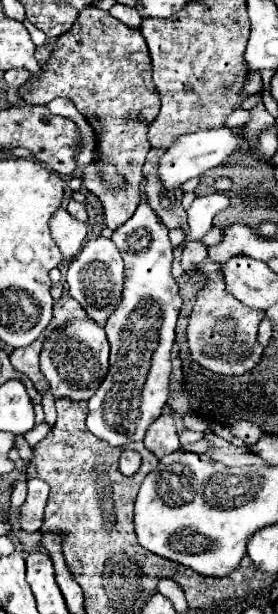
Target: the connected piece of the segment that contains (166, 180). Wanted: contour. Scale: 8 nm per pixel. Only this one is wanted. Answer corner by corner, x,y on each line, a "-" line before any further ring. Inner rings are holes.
204,129
204,131
194,131
178,137
160,157
158,165
158,179
166,189
180,189
188,179
200,177
204,171
220,167
230,161
232,155
240,151
240,143
244,139
236,137
232,129

